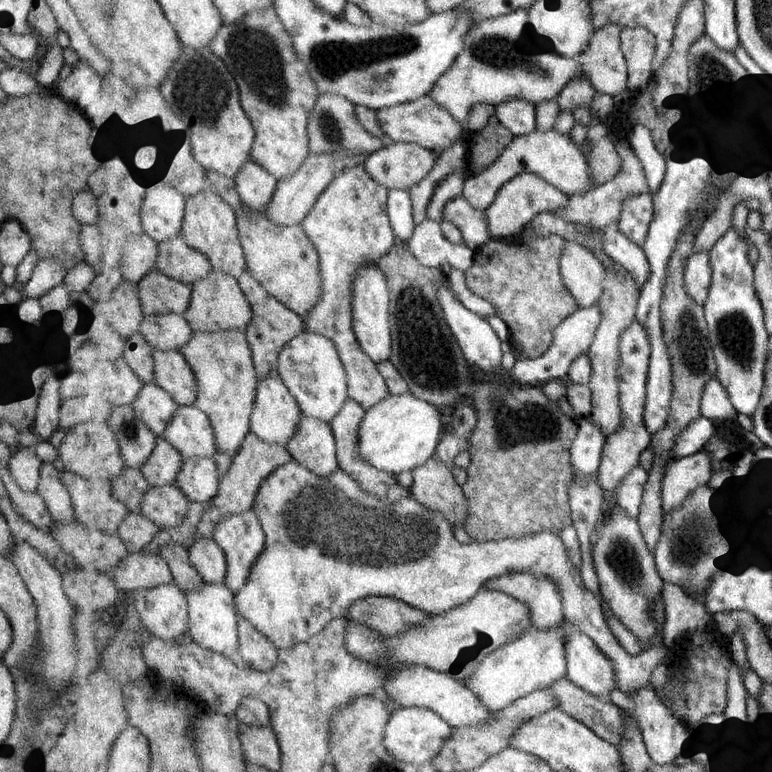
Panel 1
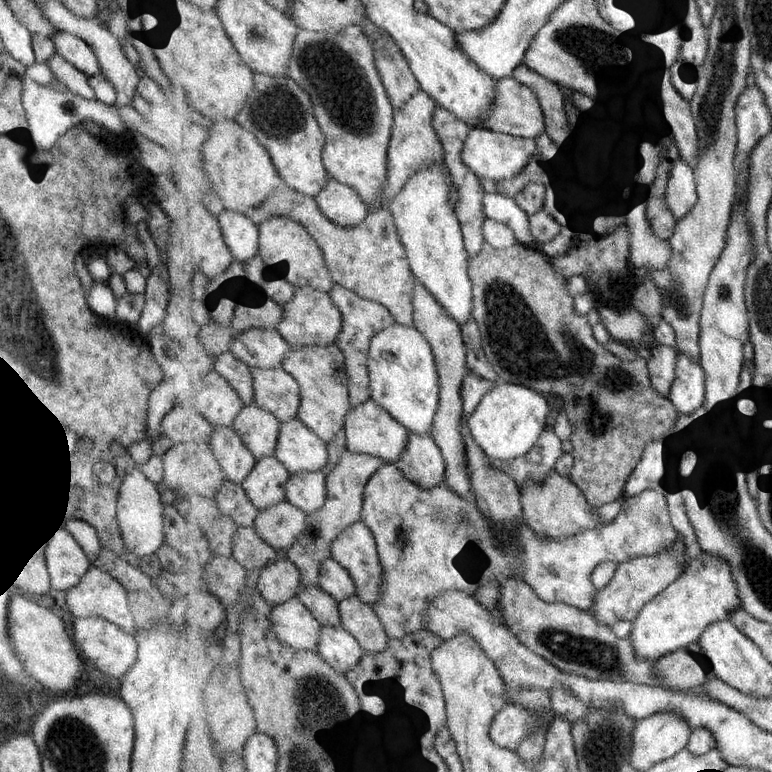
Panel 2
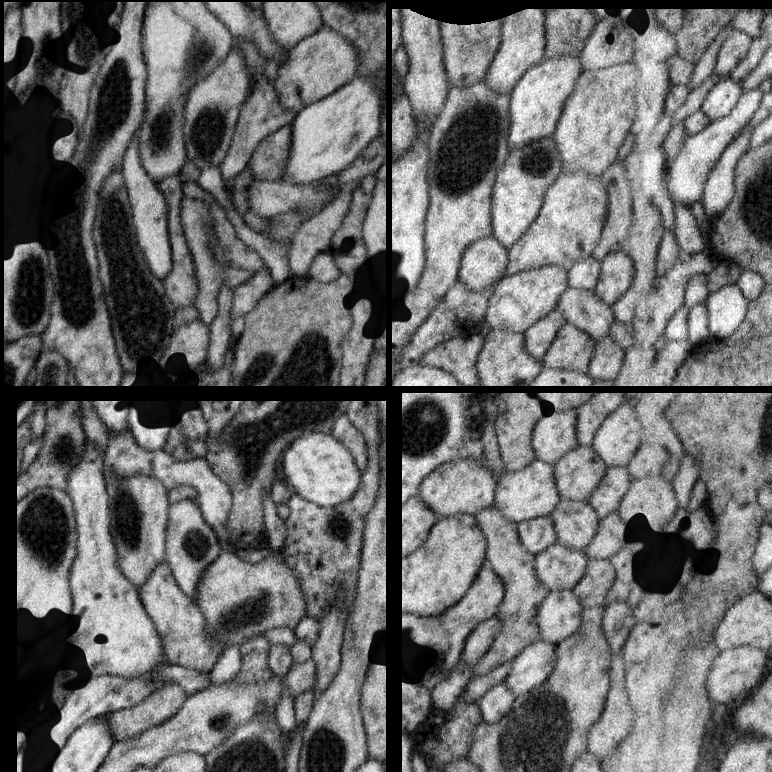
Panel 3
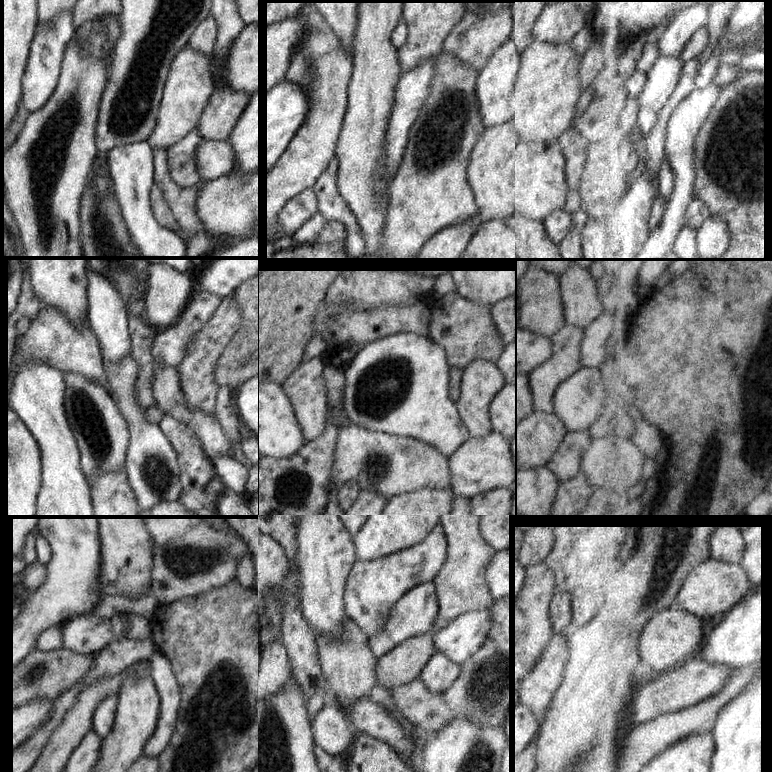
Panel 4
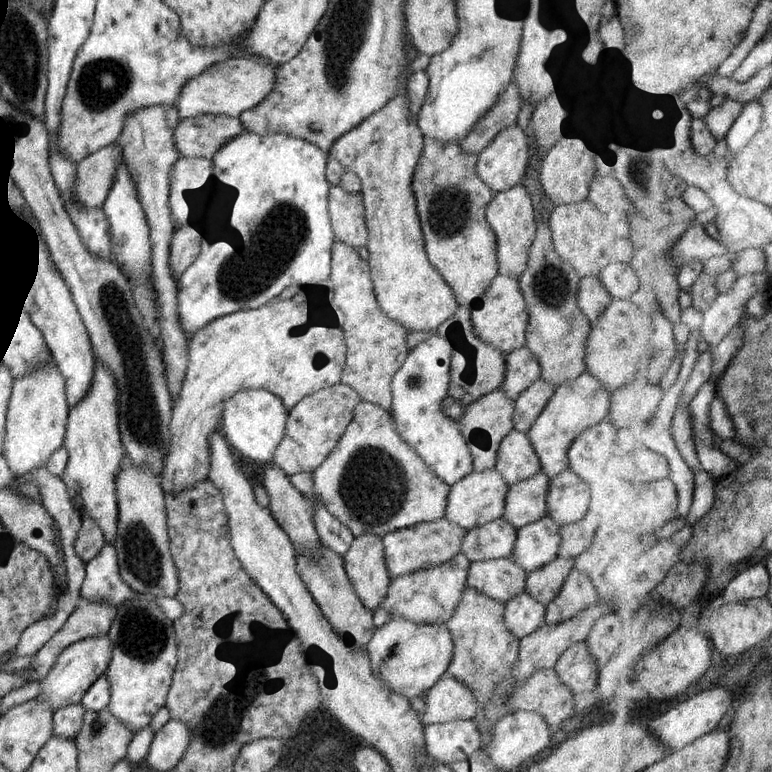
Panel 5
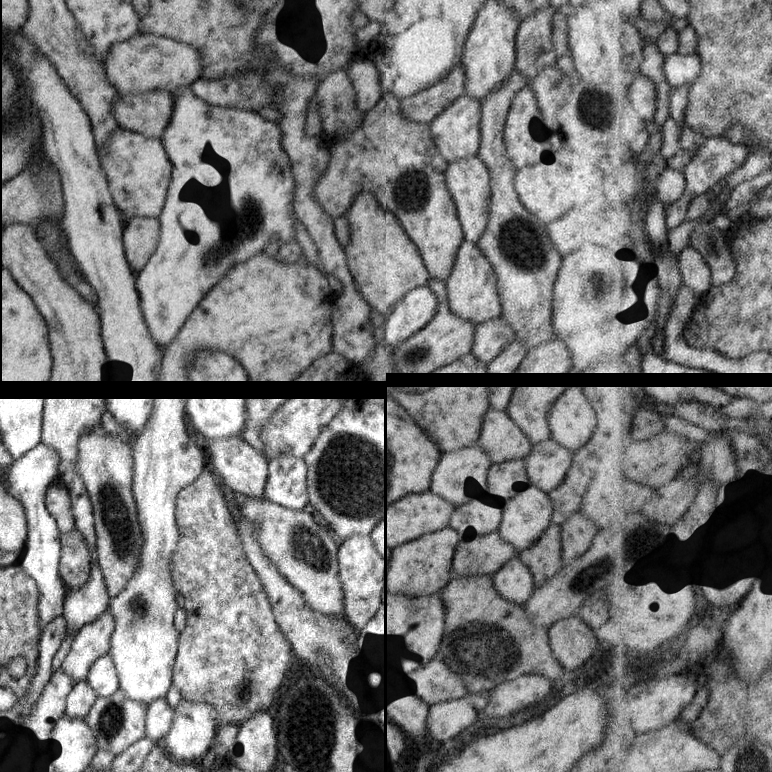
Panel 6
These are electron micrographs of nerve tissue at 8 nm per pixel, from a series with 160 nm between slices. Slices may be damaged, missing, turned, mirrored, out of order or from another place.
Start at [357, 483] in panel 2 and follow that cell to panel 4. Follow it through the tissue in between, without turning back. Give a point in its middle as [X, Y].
[462, 587]

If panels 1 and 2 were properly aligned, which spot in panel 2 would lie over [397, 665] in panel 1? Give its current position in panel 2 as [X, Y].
[509, 651]

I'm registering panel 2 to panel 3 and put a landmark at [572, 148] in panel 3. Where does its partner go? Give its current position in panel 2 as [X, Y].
[250, 112]

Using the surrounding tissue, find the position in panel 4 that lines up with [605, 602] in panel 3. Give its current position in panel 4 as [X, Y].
[555, 567]

